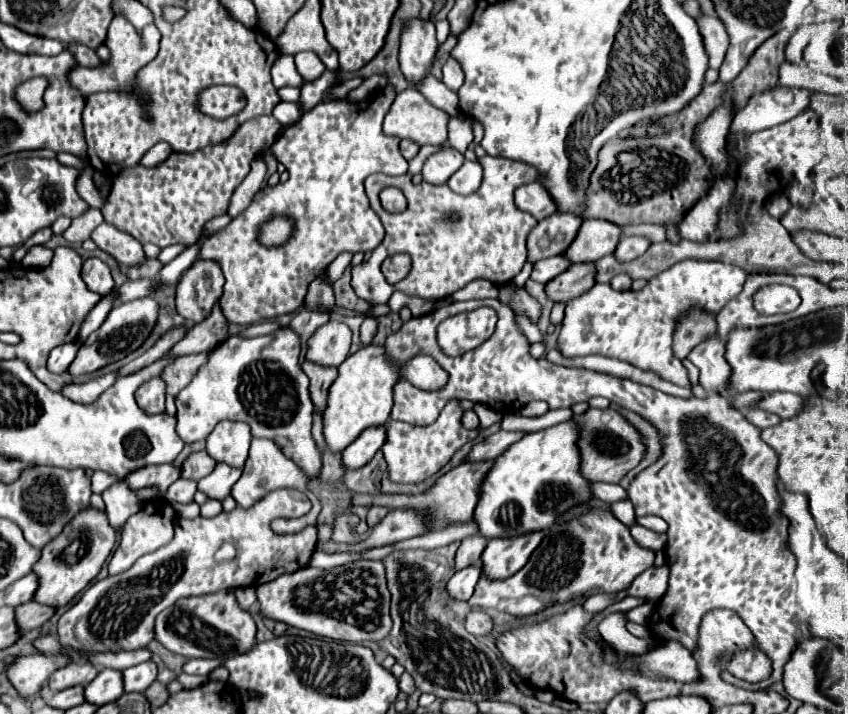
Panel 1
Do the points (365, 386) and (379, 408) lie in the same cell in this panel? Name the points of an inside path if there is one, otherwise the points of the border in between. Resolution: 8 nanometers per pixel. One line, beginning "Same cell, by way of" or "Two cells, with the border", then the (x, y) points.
Same cell, by way of (372, 400)

